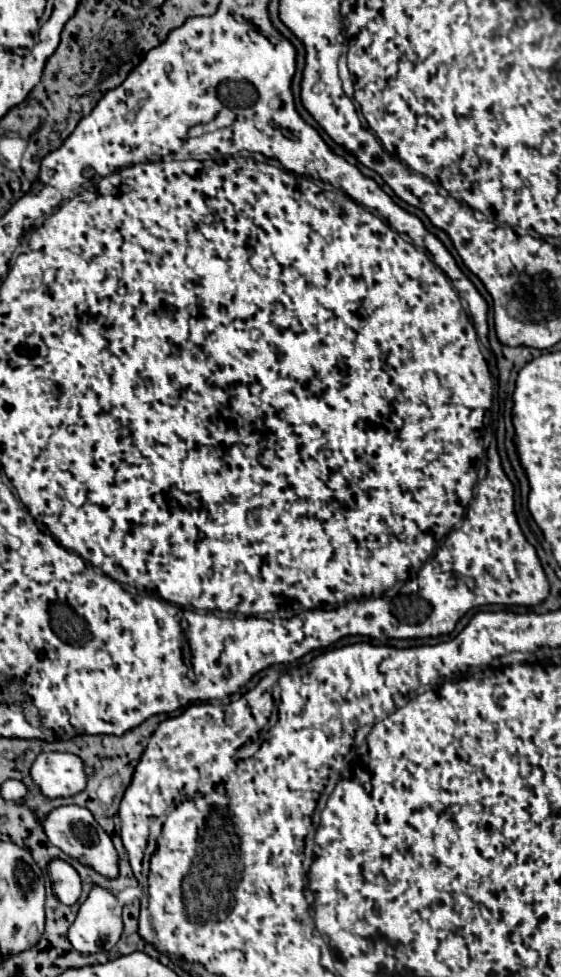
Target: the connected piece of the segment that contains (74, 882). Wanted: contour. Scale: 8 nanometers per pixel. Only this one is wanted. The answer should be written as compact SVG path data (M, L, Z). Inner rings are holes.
M55 859L49 863L49 877L53 883L55 897L65 905L75 905L81 895L81 877L65 861Z

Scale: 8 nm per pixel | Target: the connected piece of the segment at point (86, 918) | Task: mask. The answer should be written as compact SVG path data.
M93 887L81 905L77 919L67 931L67 939L79 953L107 953L119 941L123 921L115 915L117 897L101 887Z

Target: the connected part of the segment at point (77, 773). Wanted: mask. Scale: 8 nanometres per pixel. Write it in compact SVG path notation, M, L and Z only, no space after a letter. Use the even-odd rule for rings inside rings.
M41 753L33 767L31 777L43 797L73 797L87 785L83 761L71 753Z

